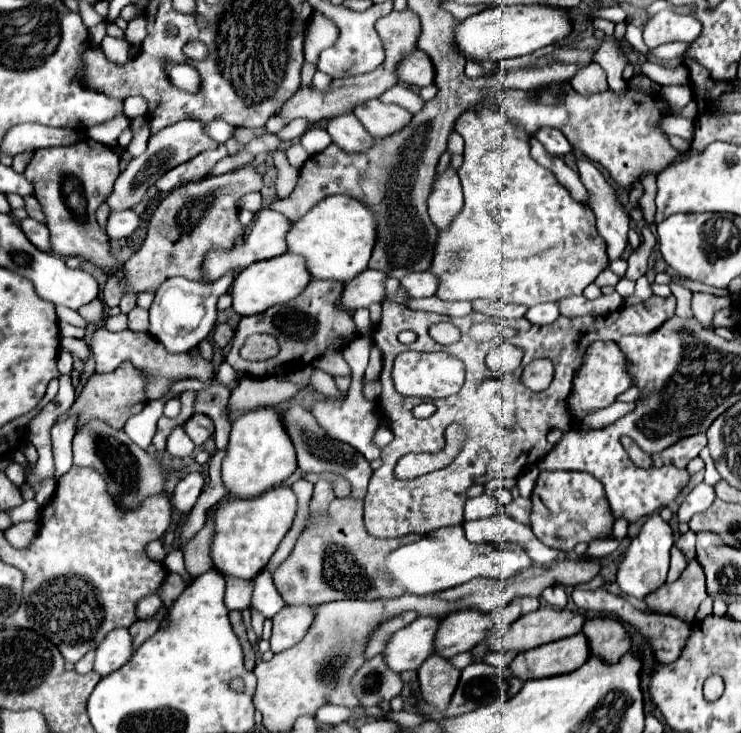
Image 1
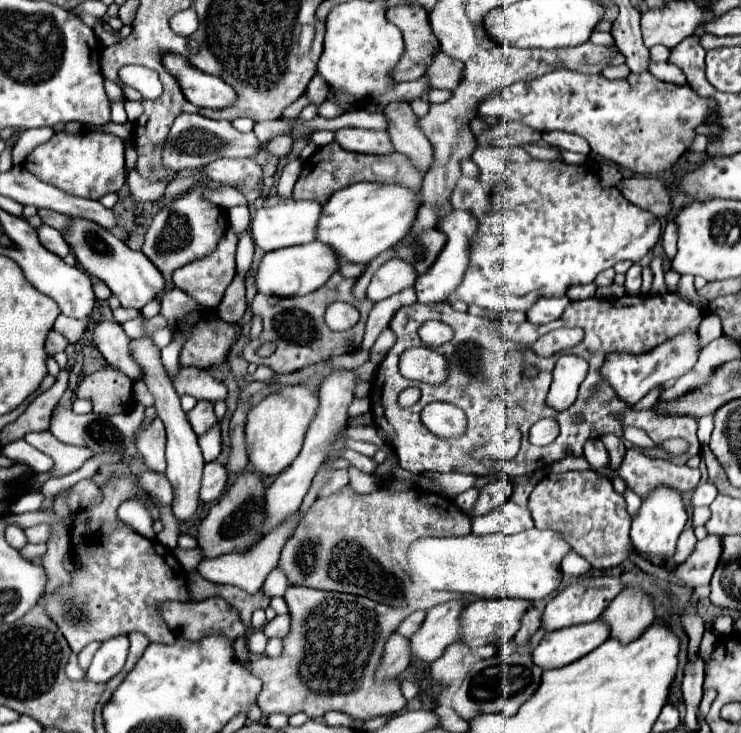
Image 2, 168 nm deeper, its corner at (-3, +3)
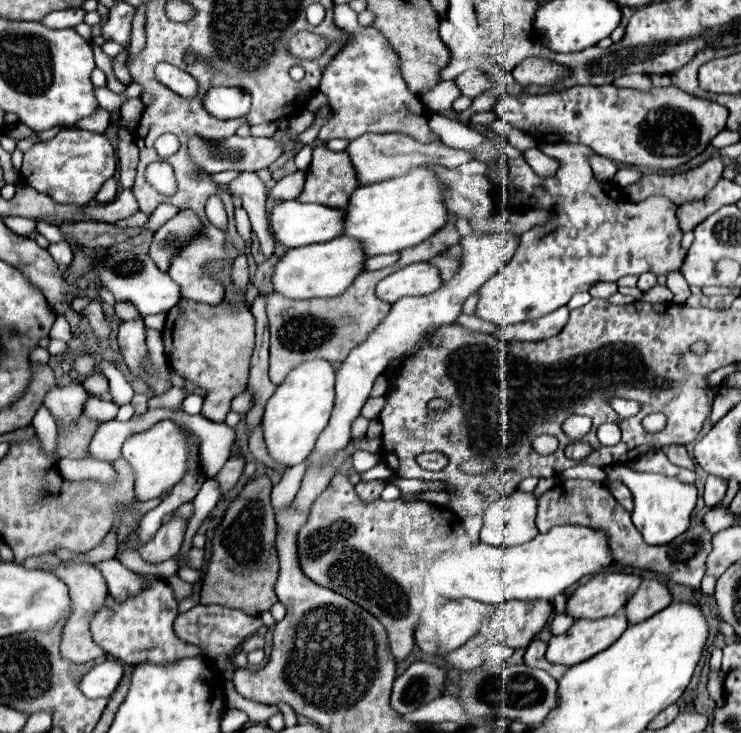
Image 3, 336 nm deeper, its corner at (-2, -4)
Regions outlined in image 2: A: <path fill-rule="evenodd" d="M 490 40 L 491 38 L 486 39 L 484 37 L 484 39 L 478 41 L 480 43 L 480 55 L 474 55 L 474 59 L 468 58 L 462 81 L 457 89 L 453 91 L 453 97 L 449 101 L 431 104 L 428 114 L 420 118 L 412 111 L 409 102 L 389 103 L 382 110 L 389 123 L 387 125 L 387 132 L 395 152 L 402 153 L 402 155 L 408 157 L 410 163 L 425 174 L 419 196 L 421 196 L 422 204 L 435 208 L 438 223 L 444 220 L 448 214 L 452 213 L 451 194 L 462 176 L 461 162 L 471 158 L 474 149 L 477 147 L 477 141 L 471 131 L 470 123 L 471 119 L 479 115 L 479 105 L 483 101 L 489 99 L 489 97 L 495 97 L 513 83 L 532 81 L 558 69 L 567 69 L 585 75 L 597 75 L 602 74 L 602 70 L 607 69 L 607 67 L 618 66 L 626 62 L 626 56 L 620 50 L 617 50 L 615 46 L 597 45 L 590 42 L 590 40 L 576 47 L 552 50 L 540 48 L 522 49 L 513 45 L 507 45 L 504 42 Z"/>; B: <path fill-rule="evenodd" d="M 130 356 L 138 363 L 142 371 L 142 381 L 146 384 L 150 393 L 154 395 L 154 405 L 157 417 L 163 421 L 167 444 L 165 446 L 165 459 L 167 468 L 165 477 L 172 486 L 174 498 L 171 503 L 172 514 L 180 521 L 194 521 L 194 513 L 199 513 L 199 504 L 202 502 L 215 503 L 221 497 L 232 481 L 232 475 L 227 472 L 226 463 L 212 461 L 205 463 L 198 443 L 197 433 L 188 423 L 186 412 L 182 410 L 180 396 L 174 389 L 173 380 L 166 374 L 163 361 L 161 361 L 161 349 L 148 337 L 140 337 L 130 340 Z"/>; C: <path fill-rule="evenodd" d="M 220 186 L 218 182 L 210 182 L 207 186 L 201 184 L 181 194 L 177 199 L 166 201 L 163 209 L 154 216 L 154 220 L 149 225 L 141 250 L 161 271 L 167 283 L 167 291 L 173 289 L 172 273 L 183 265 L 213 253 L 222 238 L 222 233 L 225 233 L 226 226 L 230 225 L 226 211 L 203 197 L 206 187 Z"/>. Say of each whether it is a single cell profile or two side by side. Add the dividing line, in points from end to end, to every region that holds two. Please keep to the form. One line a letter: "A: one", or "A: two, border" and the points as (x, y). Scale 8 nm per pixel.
A: two, border (419, 118), (416, 122), (417, 126), (430, 143), (434, 154), (431, 167), (424, 173)
B: two, border (205, 463), (202, 467), (198, 492), (201, 500)
C: one

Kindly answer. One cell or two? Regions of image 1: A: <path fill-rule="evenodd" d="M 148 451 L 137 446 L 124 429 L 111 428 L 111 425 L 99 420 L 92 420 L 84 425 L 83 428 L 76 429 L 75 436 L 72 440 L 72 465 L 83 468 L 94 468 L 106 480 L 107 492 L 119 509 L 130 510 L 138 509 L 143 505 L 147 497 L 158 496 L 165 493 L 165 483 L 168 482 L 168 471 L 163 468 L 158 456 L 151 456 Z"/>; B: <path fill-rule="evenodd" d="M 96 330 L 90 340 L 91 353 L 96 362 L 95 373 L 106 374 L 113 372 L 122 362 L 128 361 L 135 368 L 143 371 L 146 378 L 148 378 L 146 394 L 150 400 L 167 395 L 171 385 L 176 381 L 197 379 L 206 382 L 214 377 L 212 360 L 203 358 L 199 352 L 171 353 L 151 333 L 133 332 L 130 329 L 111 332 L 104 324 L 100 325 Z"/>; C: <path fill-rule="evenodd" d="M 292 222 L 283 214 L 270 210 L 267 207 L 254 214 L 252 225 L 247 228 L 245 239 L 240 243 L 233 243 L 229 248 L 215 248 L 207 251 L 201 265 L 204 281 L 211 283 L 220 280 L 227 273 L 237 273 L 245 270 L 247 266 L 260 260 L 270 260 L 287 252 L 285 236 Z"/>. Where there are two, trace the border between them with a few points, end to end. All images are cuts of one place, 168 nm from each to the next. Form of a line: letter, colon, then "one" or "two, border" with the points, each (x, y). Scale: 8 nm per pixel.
A: one
B: one
C: one

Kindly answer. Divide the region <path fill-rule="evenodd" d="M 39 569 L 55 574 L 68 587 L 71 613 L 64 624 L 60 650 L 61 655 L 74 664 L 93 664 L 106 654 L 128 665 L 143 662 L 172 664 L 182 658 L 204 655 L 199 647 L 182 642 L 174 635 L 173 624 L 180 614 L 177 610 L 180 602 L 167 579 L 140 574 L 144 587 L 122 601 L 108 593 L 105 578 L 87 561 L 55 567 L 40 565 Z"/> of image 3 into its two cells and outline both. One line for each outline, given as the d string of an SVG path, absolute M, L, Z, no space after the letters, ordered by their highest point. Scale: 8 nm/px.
M83 561L82 563L70 563L69 565L58 565L55 567L40 565L39 569L55 574L68 587L71 613L63 628L60 644L61 655L77 665L93 664L102 656L106 656L106 652L93 642L90 634L90 620L99 611L101 605L105 603L108 593L107 583L101 572L98 571L98 568L93 567L92 563Z
M140 574L144 587L139 593L125 600L116 599L107 593L105 603L90 620L91 639L106 654L111 654L122 664L136 665L143 662L151 664L172 664L182 658L204 655L203 650L178 640L174 635L173 624L179 613L179 603L167 579L153 574Z

